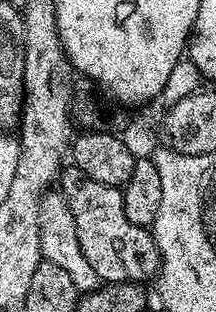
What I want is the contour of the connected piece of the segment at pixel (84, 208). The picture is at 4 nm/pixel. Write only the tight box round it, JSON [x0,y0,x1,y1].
[58,164,160,284]

